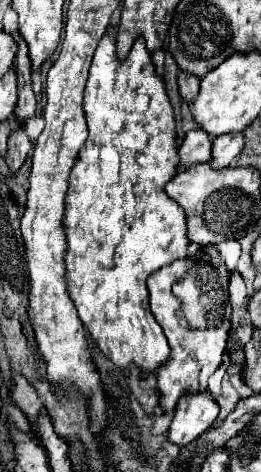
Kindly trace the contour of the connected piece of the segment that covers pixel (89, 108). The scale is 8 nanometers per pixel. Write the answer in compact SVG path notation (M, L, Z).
M110 27L108 35L98 45L84 89L82 107L88 123L88 139L70 169L70 189L66 191L66 211L62 221L68 241L64 267L68 295L98 349L118 369L124 371L130 369L130 365L136 365L142 375L150 375L166 363L170 347L162 327L150 313L146 279L160 267L188 257L184 211L178 203L164 195L164 183L176 175L178 167L176 121L166 95L164 79L156 75L144 41L138 39L132 45L128 59L118 61L114 33L116 29Z

